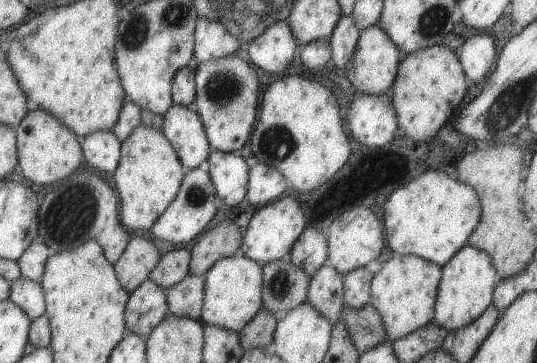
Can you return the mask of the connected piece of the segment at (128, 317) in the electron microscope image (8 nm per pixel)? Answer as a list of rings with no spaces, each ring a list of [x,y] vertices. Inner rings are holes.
[[[147,277],[129,292],[124,323],[128,332],[146,338],[167,314],[166,291]]]

